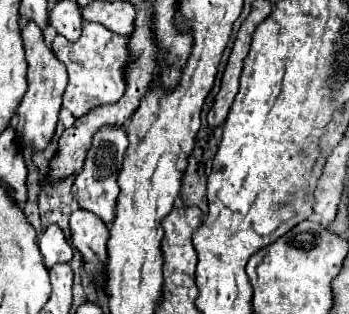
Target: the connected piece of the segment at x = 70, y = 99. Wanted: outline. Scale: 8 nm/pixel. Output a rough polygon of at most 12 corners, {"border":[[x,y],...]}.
{"border":[[83,24],[55,36],[69,84],[63,108],[81,118],[125,92],[127,38]]}

